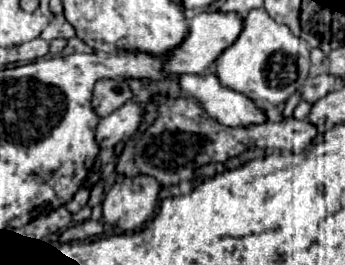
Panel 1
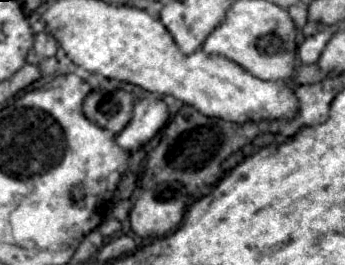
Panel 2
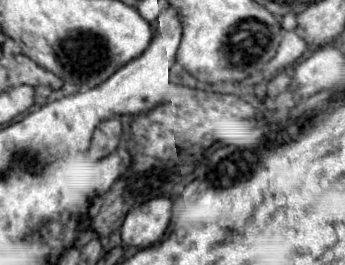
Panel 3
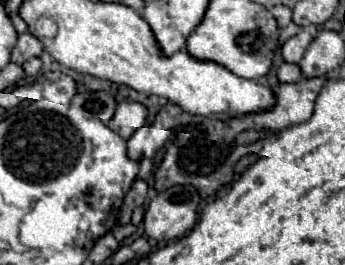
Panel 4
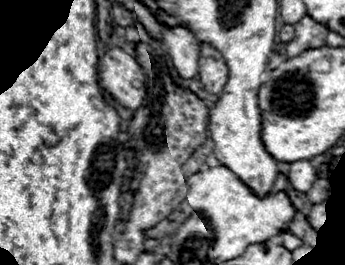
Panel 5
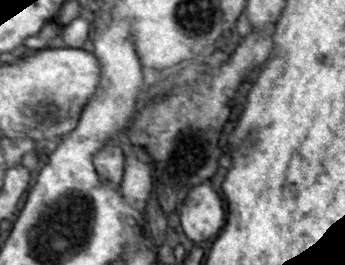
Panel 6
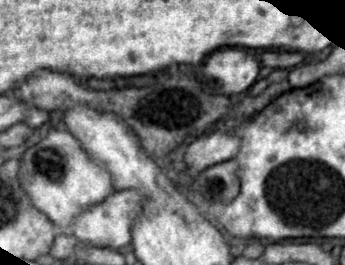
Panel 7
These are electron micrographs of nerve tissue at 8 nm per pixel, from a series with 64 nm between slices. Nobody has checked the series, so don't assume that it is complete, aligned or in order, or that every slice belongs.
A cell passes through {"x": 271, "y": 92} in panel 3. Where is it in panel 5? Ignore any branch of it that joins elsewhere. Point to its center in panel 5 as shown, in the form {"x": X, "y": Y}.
{"x": 144, "y": 263}

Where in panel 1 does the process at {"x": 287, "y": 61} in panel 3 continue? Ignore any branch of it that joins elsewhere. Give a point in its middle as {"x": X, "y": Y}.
{"x": 314, "y": 88}

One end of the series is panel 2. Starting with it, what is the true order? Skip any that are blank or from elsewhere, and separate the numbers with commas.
2, 4, 7, 1, 6, 5, 3

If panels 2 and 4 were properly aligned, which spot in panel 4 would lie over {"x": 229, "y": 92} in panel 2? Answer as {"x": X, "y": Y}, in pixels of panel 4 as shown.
{"x": 214, "y": 90}

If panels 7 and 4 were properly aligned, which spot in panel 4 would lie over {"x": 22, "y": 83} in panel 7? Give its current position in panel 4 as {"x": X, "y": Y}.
{"x": 313, "y": 98}

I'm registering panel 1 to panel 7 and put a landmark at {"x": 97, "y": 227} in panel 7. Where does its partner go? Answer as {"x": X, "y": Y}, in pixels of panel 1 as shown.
{"x": 228, "y": 25}

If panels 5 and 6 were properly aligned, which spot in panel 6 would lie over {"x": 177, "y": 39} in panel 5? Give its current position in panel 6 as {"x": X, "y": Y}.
{"x": 133, "y": 203}

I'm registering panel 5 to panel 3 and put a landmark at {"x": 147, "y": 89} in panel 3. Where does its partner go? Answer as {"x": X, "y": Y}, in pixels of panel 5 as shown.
{"x": 225, "y": 133}

